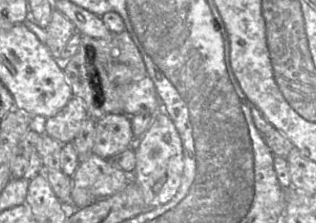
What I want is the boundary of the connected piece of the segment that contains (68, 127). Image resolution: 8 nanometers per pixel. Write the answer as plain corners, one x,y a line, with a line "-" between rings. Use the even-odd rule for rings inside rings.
73,97
56,115
46,118
45,133
61,143
71,143
89,117
83,102

